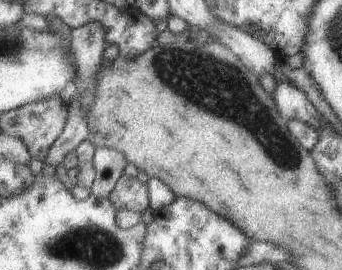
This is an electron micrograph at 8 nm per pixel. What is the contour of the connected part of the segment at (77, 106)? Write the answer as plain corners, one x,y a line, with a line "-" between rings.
91,22
90,24
75,28
71,33
71,53
77,66
78,78
76,79
76,93
72,96
69,104
69,119
65,126
64,134
53,144
46,162
51,166
59,166
65,162
69,152
76,152
77,148
89,137
89,110
95,104
95,92
97,92
97,76
103,64
103,52
108,46
105,26
101,22

